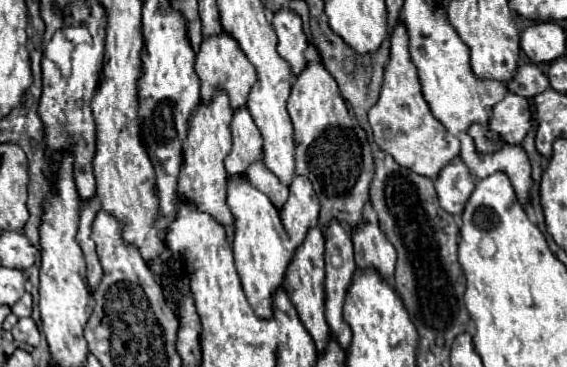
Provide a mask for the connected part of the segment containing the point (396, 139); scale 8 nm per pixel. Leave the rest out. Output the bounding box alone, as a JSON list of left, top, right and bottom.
[368,23,460,181]

